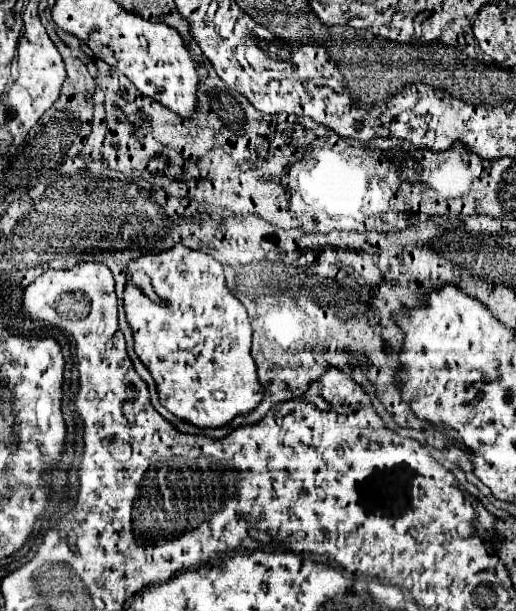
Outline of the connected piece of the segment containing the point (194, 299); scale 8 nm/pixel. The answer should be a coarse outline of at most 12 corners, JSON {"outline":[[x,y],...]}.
{"outline":[[141,255],[125,313],[161,405],[225,427],[265,397],[223,265]]}

